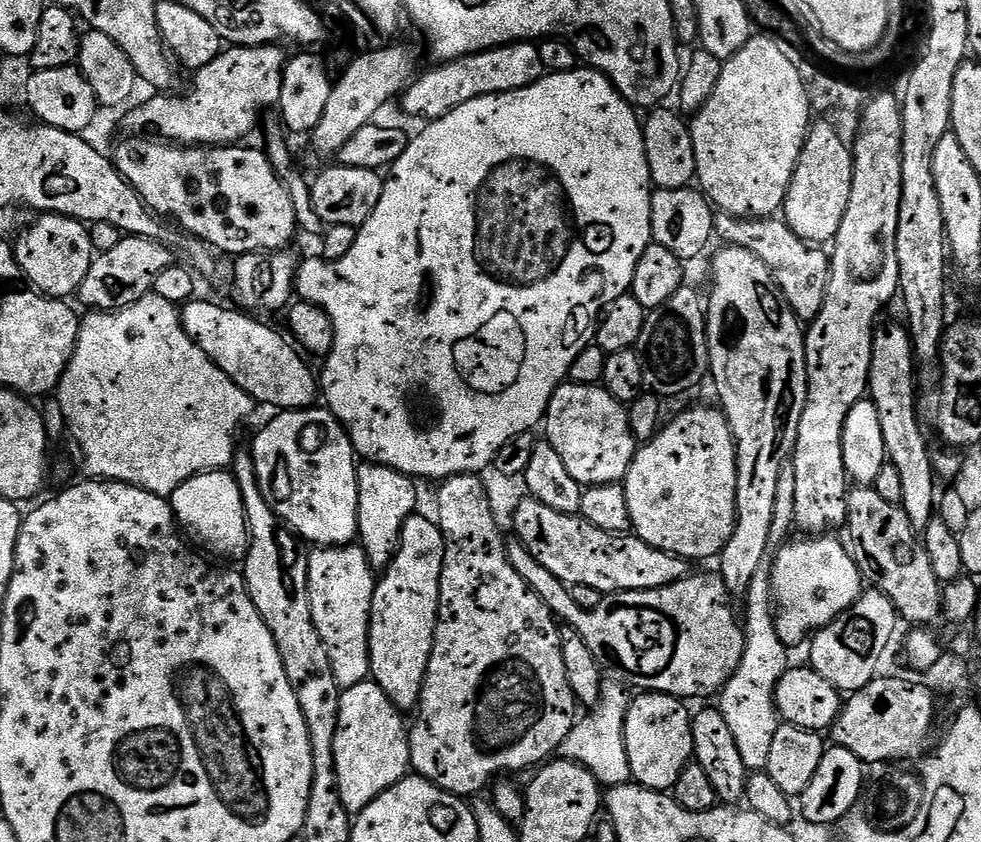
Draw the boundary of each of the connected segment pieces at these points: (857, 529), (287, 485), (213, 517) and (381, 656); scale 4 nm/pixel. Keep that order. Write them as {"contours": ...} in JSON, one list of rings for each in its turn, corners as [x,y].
{"contours":[[[[856,486],[848,494],[846,533],[852,539],[850,551],[861,577],[875,591],[886,594],[899,619],[908,626],[928,626],[942,616],[942,584],[936,579],[930,554],[924,549],[917,529],[910,526],[903,507],[886,502],[875,487]]],[[[313,406],[311,408],[301,408],[299,410],[284,410],[261,430],[256,436],[256,441],[250,445],[250,451],[254,458],[254,466],[258,474],[258,482],[262,494],[266,498],[266,502],[270,506],[270,510],[274,510],[276,519],[280,521],[281,525],[293,528],[298,535],[304,540],[309,540],[309,545],[319,546],[322,548],[343,548],[351,545],[358,536],[358,478],[356,477],[356,470],[358,467],[358,457],[356,455],[356,447],[352,444],[352,440],[348,437],[347,432],[344,431],[343,424],[328,411],[324,406]]],[[[231,471],[203,472],[182,482],[182,486],[172,492],[170,503],[177,525],[193,541],[196,539],[205,548],[205,553],[213,552],[224,560],[239,561],[248,552],[248,519],[242,502],[242,490],[238,490],[238,482]]],[[[414,514],[402,526],[400,544],[396,556],[376,581],[370,622],[368,623],[368,657],[372,663],[371,679],[390,698],[395,708],[408,714],[420,703],[420,691],[424,689],[424,679],[428,663],[432,657],[432,647],[436,637],[436,619],[440,613],[440,579],[444,565],[444,531],[435,519],[427,520],[421,514]]]]}

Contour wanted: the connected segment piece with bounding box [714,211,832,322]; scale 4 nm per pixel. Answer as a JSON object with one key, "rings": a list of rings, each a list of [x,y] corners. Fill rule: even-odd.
{"rings":[[[717,211],[714,216],[714,236],[721,245],[741,248],[754,254],[780,287],[784,301],[802,322],[815,320],[824,305],[828,289],[828,271],[832,265],[829,253],[823,247],[798,238],[783,218],[745,218]]]}

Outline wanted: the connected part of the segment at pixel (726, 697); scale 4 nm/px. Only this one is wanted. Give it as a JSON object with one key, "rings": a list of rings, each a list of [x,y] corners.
{"rings":[[[771,555],[764,556],[754,573],[754,578],[750,578],[744,612],[742,608],[744,623],[742,662],[718,696],[718,707],[722,718],[726,718],[726,726],[730,726],[730,731],[734,734],[738,754],[742,754],[742,762],[746,762],[749,773],[752,774],[765,771],[770,762],[770,745],[774,742],[774,734],[782,723],[776,711],[776,687],[782,674],[790,667],[789,645],[784,644],[782,638],[778,638],[776,629],[772,562]]]}

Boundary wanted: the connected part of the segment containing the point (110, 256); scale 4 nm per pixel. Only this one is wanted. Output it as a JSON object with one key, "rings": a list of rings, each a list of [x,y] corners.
{"rings":[[[124,236],[114,246],[114,250],[99,253],[93,259],[82,286],[78,300],[85,304],[85,309],[97,312],[117,312],[119,308],[138,302],[152,292],[154,282],[162,270],[173,267],[174,253],[162,246],[157,240],[147,240],[141,236]]]}

